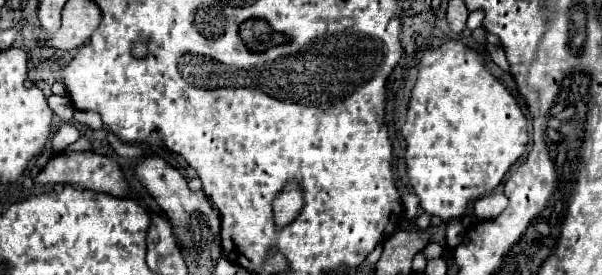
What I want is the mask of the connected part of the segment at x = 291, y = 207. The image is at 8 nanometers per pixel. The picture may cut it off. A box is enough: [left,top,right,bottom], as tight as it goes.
[273,182,303,227]

